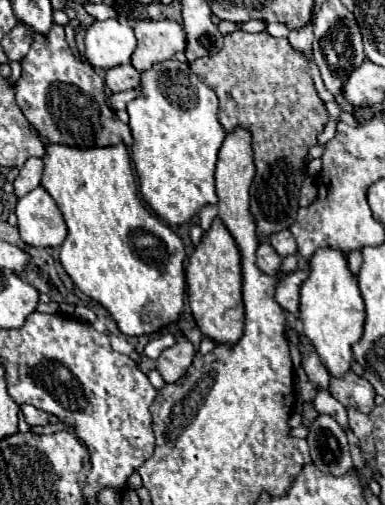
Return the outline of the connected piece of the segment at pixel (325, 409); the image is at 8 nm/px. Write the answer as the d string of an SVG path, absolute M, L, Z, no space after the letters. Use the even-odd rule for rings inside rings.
M319 390L317 396L315 396L315 410L319 414L329 414L333 416L341 428L347 428L347 410L341 402L337 402L327 390Z

